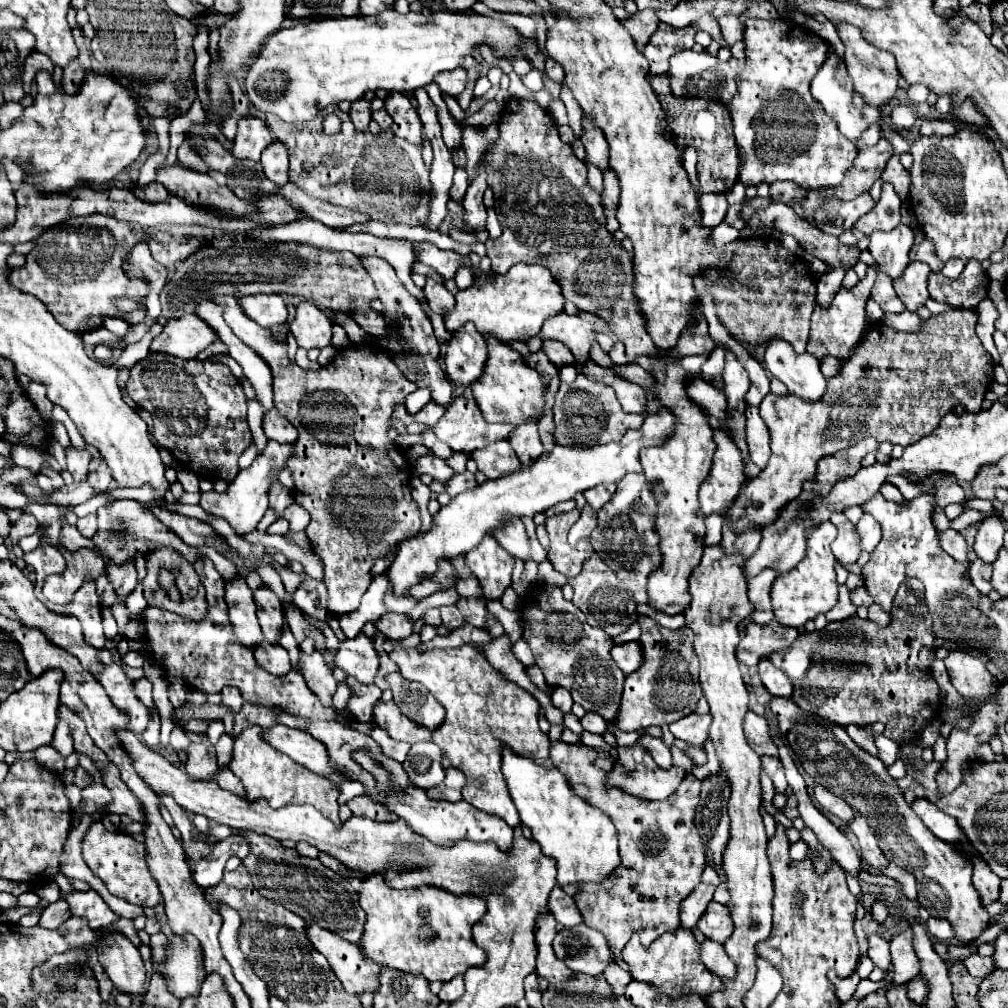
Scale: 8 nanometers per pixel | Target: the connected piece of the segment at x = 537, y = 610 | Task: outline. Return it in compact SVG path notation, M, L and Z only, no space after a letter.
M533 585L521 599L521 609L529 611L523 613L523 639L529 643L547 685L565 687L571 691L573 701L579 703L585 711L595 711L607 721L615 719L623 693L625 673L609 655L613 637L601 629L593 629L591 633L585 615L571 601L563 599L557 585Z

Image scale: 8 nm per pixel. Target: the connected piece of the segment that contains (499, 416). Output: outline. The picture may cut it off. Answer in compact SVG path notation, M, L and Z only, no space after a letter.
M483 335L487 341L487 363L483 375L475 381L475 399L483 417L489 423L511 423L523 425L527 421L537 421L543 415L545 389L541 387L541 375L531 369L525 359L509 347L509 343L499 341L495 335Z

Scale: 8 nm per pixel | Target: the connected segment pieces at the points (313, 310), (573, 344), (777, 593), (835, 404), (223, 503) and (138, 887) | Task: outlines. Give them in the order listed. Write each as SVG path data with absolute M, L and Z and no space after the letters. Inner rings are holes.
M301 301L297 305L295 319L289 323L289 331L293 333L295 341L303 349L323 349L331 343L331 329L333 323L329 315L317 309L311 301Z
M555 315L555 319L547 319L547 323L541 329L543 339L559 341L563 343L577 359L587 359L591 349L591 339L595 331L591 329L591 323L585 321L579 315Z
M825 521L807 529L807 557L799 567L779 575L771 587L771 605L775 621L785 627L801 627L805 621L815 619L819 613L825 613L835 605L837 599L837 581L835 581L835 555L831 553L831 543L835 541L835 525Z
M951 309L939 315L933 315L923 323L923 327L915 333L903 333L889 329L883 321L871 325L865 333L867 339L855 347L855 355L843 361L841 373L829 379L827 395L819 403L803 403L797 395L777 397L767 395L761 403L761 417L765 419L771 433L771 459L767 467L743 487L735 505L729 511L729 519L733 519L733 531L743 533L749 527L763 529L779 517L779 511L799 497L805 481L815 481L815 467L821 457L835 455L847 447L853 447L857 441L865 437L875 437L879 443L887 441L893 445L907 447L917 443L921 437L929 435L943 415L947 415L957 405L963 405L965 411L975 413L983 403L983 395L987 391L989 381L993 379L993 359L981 345L977 333L977 313Z
M269 441L265 453L261 457L257 457L249 469L241 471L229 483L229 489L225 493L221 493L221 495L217 495L215 491L201 493L199 505L205 509L205 513L209 513L213 517L223 517L233 527L235 535L239 535L239 537L255 531L257 523L261 521L261 517L265 515L265 511L269 507L267 491L269 491L269 479L271 479L271 465L277 465L279 469L283 469L287 459L289 459L289 455L291 455L291 451L293 451L293 445L287 447L287 445L279 445L275 441Z
M101 821L93 823L89 831L83 837L83 859L89 865L89 869L107 885L109 893L139 905L139 907L155 907L161 903L161 891L151 875L147 871L147 861L145 861L145 847L143 843L135 841L127 833L111 833L103 827Z

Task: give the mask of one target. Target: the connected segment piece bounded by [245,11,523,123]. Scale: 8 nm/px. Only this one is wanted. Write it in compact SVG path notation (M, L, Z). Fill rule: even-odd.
M383 11L379 15L359 15L359 17L331 17L325 19L303 19L295 27L279 29L271 33L263 47L259 49L257 57L253 59L245 85L247 95L253 105L265 113L275 113L283 121L309 121L317 117L327 105L337 105L341 101L357 101L369 91L385 89L385 91L407 91L419 89L433 81L439 71L457 69L463 65L463 59L471 55L481 43L489 43L495 47L499 57L511 57L519 53L519 43L523 35L509 27L505 21L483 17L477 13L453 13L453 11L433 11L433 13L397 13L397 11ZM275 71L285 75L287 87L279 99L263 99L259 97L253 83L263 77L263 73Z

